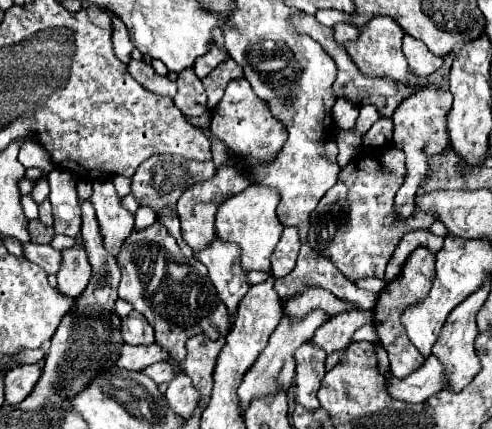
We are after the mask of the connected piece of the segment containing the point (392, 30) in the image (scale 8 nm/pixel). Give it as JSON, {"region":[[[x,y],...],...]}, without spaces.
{"region":[[[377,16],[373,20],[369,20],[363,28],[359,28],[357,40],[345,42],[345,48],[347,48],[349,56],[353,58],[353,62],[357,64],[357,68],[365,76],[389,76],[389,78],[401,80],[405,84],[417,84],[419,78],[413,78],[413,74],[409,74],[407,60],[401,52],[401,38],[403,38],[403,30],[397,24],[393,24],[393,20]]]}

